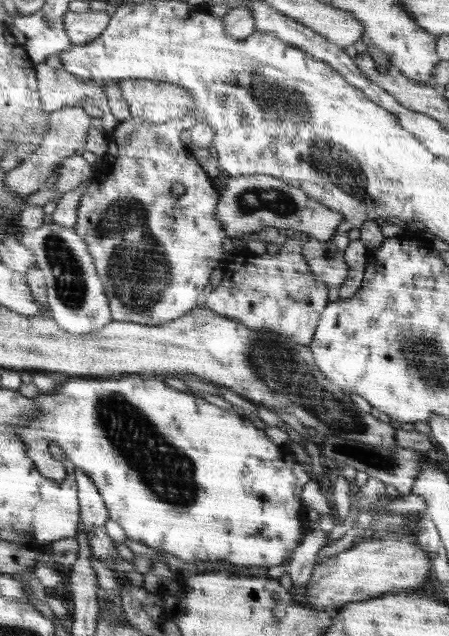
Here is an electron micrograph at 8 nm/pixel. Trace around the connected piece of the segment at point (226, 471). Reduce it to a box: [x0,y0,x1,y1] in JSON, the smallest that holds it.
[17,375,308,569]

